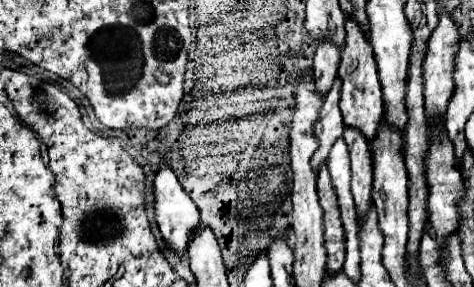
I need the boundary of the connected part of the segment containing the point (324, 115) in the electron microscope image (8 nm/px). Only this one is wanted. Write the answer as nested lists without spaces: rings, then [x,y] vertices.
[[[336,77],[334,79],[334,85],[332,85],[332,89],[328,91],[328,95],[326,95],[326,101],[324,101],[324,107],[320,109],[320,119],[318,119],[318,123],[316,123],[316,137],[320,139],[320,147],[318,147],[318,151],[316,151],[316,155],[312,157],[312,165],[316,167],[316,171],[318,171],[318,167],[320,167],[320,163],[324,163],[326,161],[326,157],[328,157],[328,153],[330,153],[330,149],[332,149],[332,143],[342,135],[342,131],[344,131],[344,121],[342,121],[342,113],[340,113],[340,107],[338,107],[338,99],[340,99],[340,87],[342,87],[342,79],[340,77]]]

